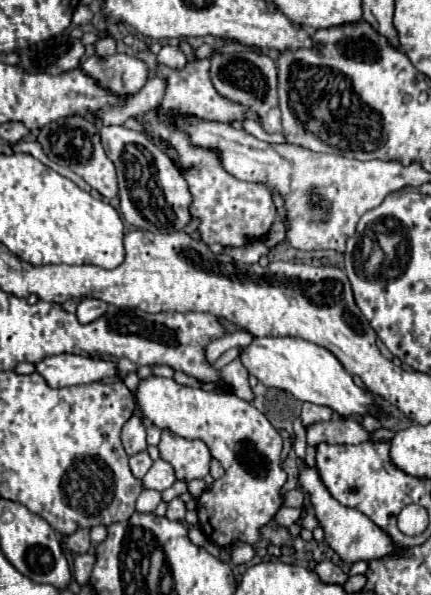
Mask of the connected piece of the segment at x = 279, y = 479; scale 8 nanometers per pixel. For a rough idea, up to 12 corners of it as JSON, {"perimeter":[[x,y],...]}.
{"perimeter":[[141,378],[139,412],[203,440],[225,474],[197,498],[221,548],[283,504],[283,440],[253,404]]}

